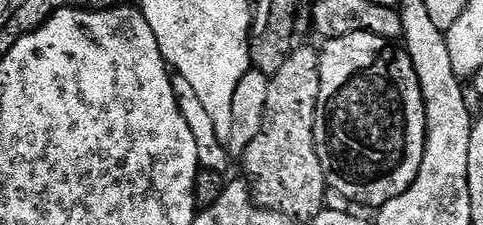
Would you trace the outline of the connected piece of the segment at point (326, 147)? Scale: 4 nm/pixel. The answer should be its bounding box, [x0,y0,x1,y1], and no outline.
[315,32,427,209]

